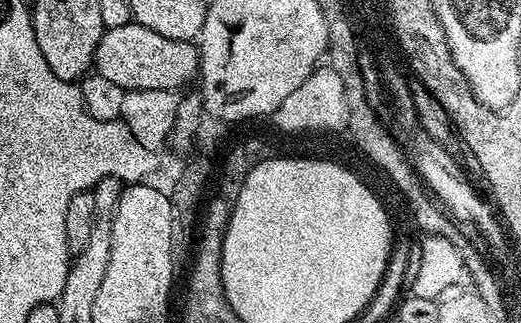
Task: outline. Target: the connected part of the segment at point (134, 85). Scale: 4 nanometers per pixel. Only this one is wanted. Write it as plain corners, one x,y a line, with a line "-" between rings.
130,23
123,27
106,29
99,39
93,65
96,73
103,75
103,79
126,91
159,91
170,89
172,85
180,85
184,90
185,84
198,76
201,54
192,41
167,39
158,32
151,31
151,27

